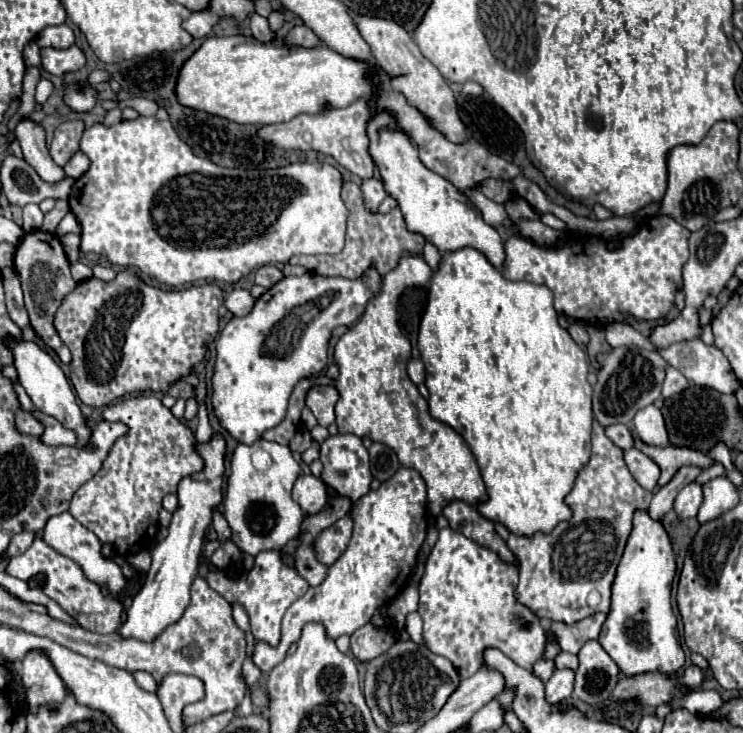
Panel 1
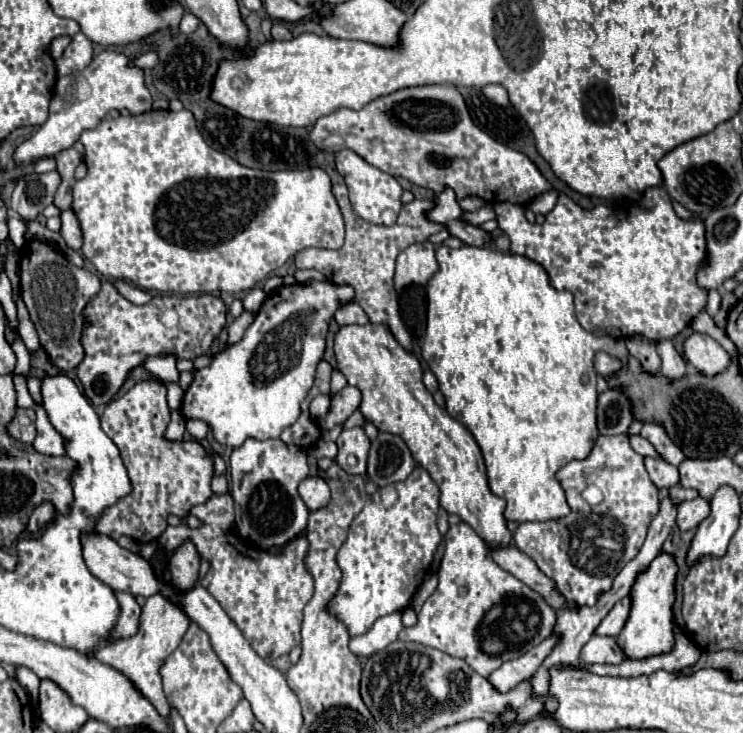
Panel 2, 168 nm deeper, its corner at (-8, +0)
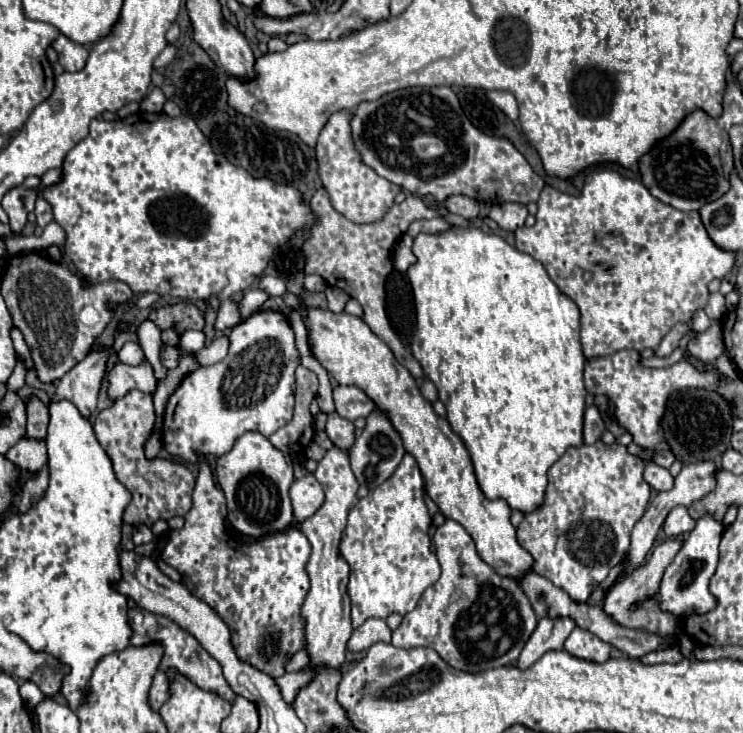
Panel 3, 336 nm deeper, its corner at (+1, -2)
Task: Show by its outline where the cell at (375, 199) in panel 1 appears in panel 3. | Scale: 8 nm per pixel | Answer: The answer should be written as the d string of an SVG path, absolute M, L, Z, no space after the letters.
M339 110L323 126L317 142L319 176L337 212L341 212L343 216L357 224L369 224L383 218L383 214L393 206L395 196L401 192L401 186L381 178L373 168L361 162L361 154L357 154L357 148L353 146L351 118L353 118L351 110Z

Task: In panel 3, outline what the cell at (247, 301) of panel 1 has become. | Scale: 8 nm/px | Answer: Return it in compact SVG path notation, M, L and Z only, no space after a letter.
M219 336L209 346L205 346L203 350L197 352L197 360L199 360L201 366L209 366L209 364L215 364L215 362L221 362L227 356L227 350L229 350L227 336Z

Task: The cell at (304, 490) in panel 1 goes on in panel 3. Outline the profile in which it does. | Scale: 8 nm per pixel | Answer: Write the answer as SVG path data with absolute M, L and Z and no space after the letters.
M305 474L303 478L295 480L291 484L289 496L293 504L293 516L297 522L303 522L305 518L313 516L323 502L321 484L315 480L313 474Z

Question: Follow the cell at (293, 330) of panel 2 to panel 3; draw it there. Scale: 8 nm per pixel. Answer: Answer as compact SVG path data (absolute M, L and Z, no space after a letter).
M259 310L249 316L245 322L237 324L229 334L229 354L211 366L199 368L183 378L175 394L169 398L163 430L161 430L161 444L169 452L169 456L181 464L197 464L199 458L209 454L221 456L233 448L233 442L253 430L261 432L263 436L271 436L281 426L285 426L293 416L293 392L295 392L295 368L301 364L295 336L291 324L281 312L273 310Z

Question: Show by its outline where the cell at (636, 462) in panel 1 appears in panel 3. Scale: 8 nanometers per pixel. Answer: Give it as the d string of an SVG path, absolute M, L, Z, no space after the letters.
M647 462L645 464L645 482L651 488L655 488L657 492L663 492L663 490L671 490L673 488L673 476L669 474L669 470L657 466L655 462Z

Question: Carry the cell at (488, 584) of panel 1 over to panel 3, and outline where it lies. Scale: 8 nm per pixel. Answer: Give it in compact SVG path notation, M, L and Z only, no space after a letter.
M447 518L435 530L433 542L435 542L437 560L441 564L441 578L421 594L415 610L403 616L403 622L393 632L391 644L397 648L419 648L419 646L433 648L447 664L471 674L513 664L537 626L537 618L529 604L529 598L517 586L515 580L499 576L489 564L485 564L479 558L475 550L475 542L459 522Z

